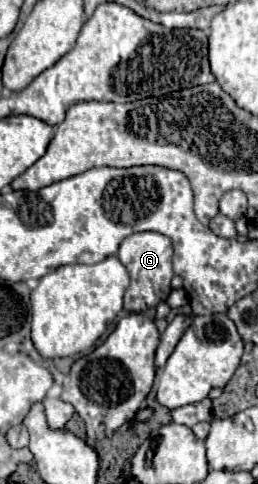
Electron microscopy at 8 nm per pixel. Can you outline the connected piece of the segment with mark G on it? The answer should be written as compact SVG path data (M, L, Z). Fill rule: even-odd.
M138 232L122 240L118 249L118 260L126 266L130 274L130 286L124 296L124 310L144 312L148 308L164 302L172 290L172 242L158 232Z

